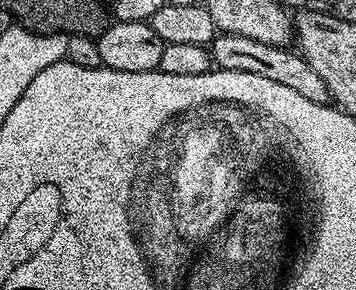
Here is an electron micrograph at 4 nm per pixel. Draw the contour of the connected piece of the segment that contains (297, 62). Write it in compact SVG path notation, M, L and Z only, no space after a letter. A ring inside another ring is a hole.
M221 33L211 44L211 54L214 64L222 71L267 77L271 81L276 81L278 85L284 85L287 89L299 93L299 97L307 97L307 101L330 102L329 90L323 82L323 77L319 77L319 73L315 73L315 69L307 65L307 61L300 53L289 47L263 45L263 41L251 41L251 37Z

